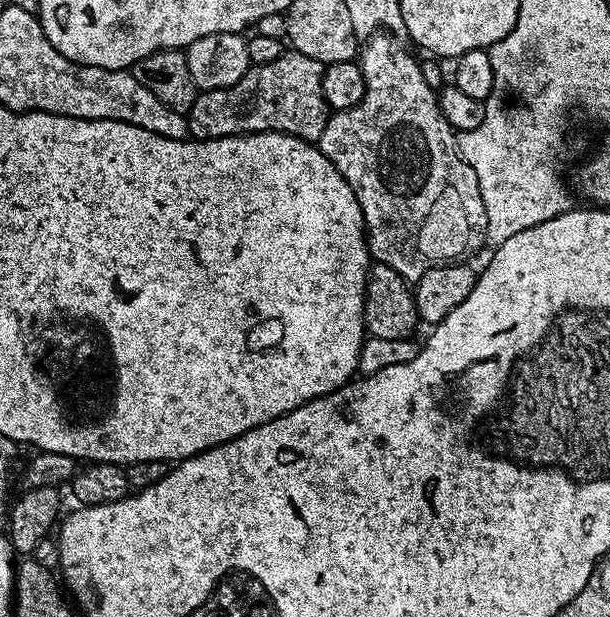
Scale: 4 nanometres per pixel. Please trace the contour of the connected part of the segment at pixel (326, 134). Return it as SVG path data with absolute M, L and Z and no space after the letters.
M378 31L360 46L359 64L363 71L363 83L367 83L367 91L363 95L363 99L359 99L359 103L355 103L355 107L336 110L330 116L329 121L323 127L319 147L323 151L323 155L327 155L327 159L331 159L331 163L335 163L339 175L343 175L343 179L347 179L351 191L355 191L355 199L359 199L359 207L363 211L365 220L365 240L369 247L370 258L378 265L386 265L399 271L399 275L404 281L415 283L427 270L434 269L437 265L447 265L460 262L462 259L469 259L469 256L480 245L484 246L486 244L487 211L483 207L479 179L472 167L461 158L461 153L457 149L455 130L445 118L434 86L425 78L422 62L420 60L417 62L397 41L400 40L396 36L385 31Z

